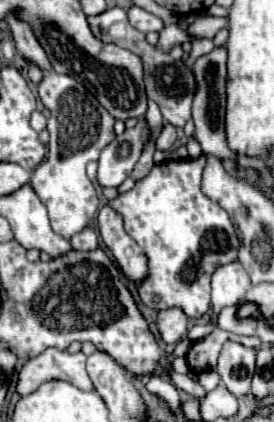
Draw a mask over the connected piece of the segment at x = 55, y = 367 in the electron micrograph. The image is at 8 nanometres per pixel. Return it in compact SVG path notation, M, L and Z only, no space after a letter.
M47 349L45 353L29 359L19 373L17 393L29 395L47 381L67 381L83 391L93 391L93 383L85 371L87 357L83 353L67 353Z

